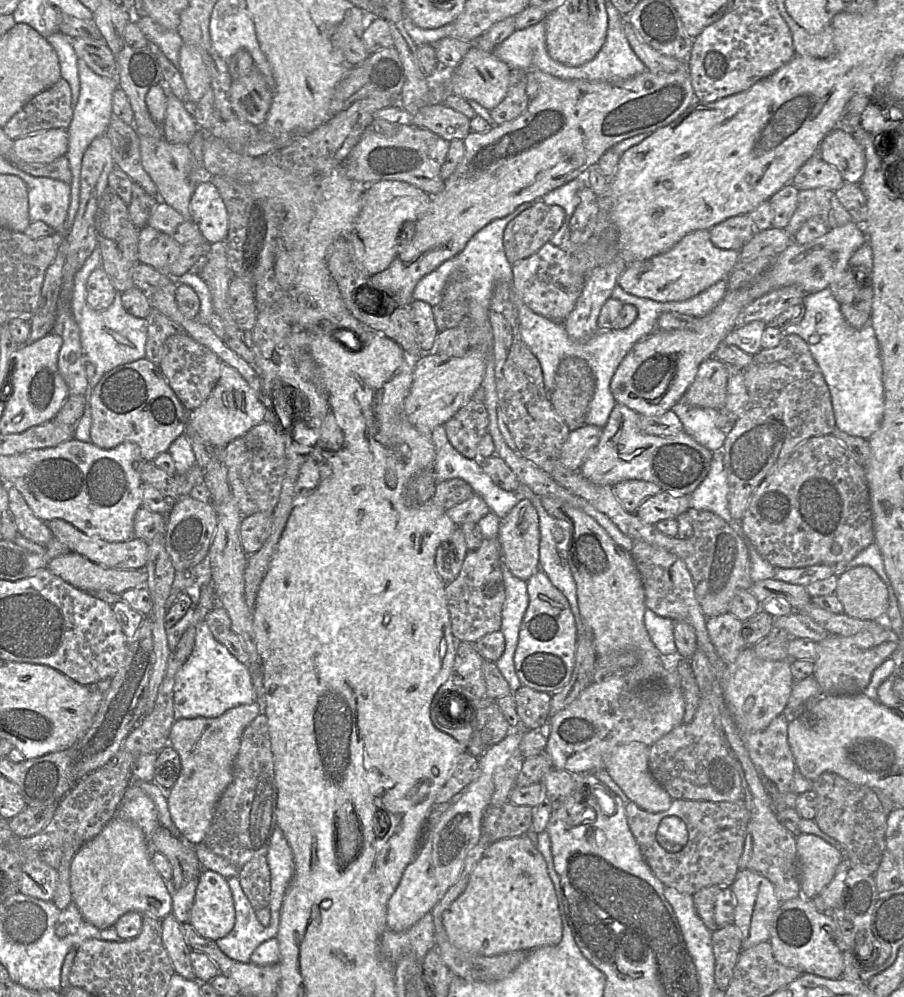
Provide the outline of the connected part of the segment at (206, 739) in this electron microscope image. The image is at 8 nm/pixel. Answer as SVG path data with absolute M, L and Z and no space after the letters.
M254 702L231 708L216 718L182 718L174 721L169 734L169 744L179 754L181 771L176 783L169 789L167 804L171 819L180 832L180 839L185 844L197 845L203 842L212 823L217 803L232 781L233 765L240 748L243 731L259 713L259 706Z

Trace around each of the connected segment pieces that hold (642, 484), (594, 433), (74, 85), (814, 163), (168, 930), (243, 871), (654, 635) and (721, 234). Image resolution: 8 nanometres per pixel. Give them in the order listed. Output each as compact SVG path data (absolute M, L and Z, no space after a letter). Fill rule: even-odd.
M644 480L621 481L612 489L623 509L630 514L635 514L644 500L661 492L658 485Z
M584 425L569 432L561 449L561 463L568 470L578 470L585 457L598 444L602 428Z
M61 32L52 33L46 39L58 55L60 74L70 86L72 93L72 107L74 109L79 97L80 81L77 65L78 57L72 46L72 41Z
M814 155L799 168L790 183L799 191L812 188L827 188L835 191L844 182L834 166Z
M171 913L161 921L162 941L172 961L175 972L187 980L197 980L188 946L180 923Z
M266 856L247 862L240 869L238 878L255 911L270 906L270 868Z
M646 608L643 622L651 642L661 655L666 658L678 656L674 643L673 620L659 617Z
M749 214L729 217L709 229L710 241L721 249L740 250L756 232Z

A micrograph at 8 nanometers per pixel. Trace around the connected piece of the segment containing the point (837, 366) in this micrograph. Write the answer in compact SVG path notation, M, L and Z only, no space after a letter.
M828 288L807 293L803 300L804 316L800 322L782 329L784 335L796 334L808 343L828 386L835 418L835 427L852 435L869 439L878 429L884 414L884 385L879 345L870 324L862 328L851 327L840 311L840 304Z

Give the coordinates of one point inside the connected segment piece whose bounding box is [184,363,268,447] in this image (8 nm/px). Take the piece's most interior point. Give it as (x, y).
(233, 407)

